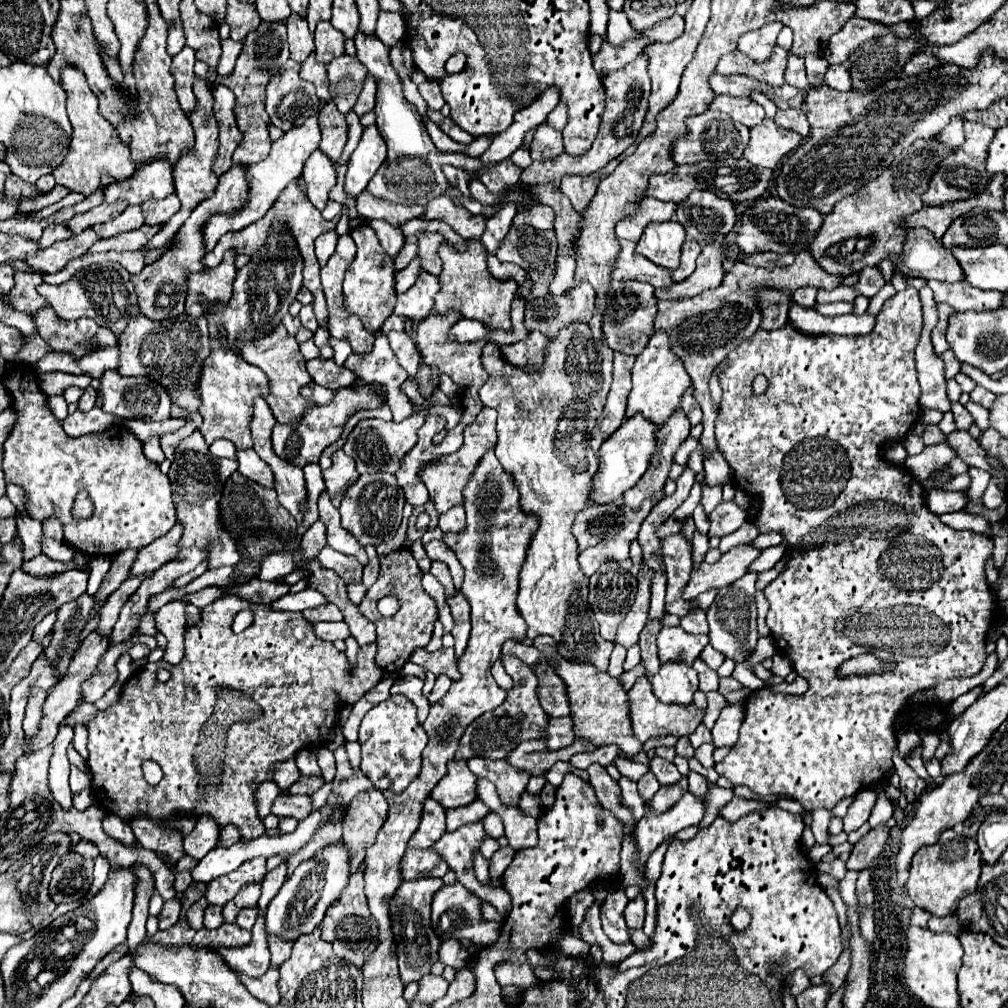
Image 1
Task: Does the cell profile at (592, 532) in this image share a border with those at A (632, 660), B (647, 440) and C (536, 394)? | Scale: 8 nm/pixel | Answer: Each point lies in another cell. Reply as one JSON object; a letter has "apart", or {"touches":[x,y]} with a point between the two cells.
{"A":"apart","B":{"touches":[605,502]},"C":{"touches":[575,537]}}

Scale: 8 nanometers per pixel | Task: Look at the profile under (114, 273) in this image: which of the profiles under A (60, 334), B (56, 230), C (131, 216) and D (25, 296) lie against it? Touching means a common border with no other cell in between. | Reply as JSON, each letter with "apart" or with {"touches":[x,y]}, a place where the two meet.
{"A":{"touches":[83,317]},"B":"apart","C":"apart","D":{"touches":[41,294]}}

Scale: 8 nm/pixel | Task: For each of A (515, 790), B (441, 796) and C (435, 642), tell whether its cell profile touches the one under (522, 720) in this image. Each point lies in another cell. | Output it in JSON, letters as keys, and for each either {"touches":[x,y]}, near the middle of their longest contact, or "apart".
{"A":{"touches":[485,758]},"B":{"touches":[460,759]},"C":"apart"}

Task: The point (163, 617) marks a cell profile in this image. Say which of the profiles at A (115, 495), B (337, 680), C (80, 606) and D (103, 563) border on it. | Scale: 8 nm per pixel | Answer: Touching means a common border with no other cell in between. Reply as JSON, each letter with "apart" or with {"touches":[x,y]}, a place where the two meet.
{"A":"apart","B":{"touches":[183,653]},"C":"apart","D":"apart"}

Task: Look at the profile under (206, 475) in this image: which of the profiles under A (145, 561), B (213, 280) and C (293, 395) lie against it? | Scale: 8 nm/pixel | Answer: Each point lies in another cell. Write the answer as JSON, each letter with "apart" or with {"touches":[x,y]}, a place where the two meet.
{"A":{"touches":[182,533]},"B":"apart","C":"apart"}

